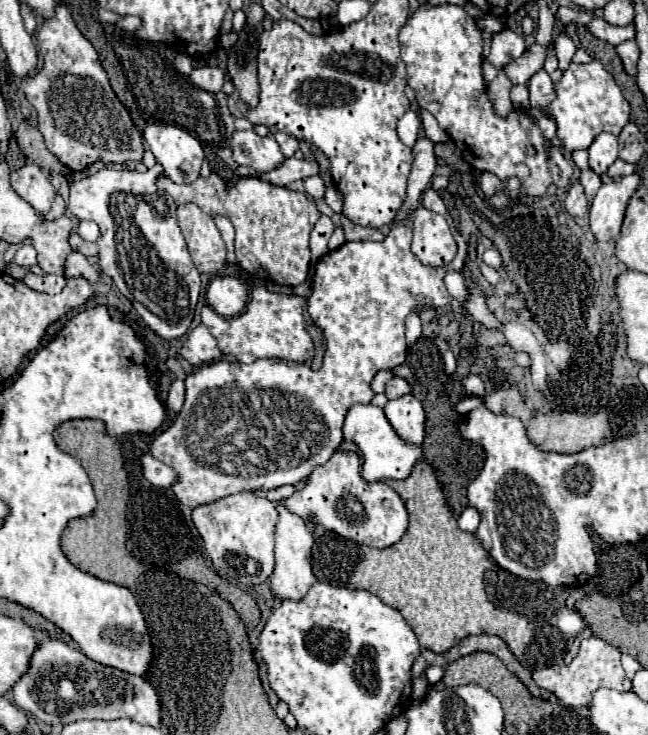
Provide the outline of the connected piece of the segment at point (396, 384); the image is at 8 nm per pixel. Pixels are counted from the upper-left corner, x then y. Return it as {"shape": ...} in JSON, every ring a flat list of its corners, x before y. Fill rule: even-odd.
{"shape":[[393,377,389,383,387,383,387,389,385,389,387,397,389,399,397,399,405,393,411,393,411,385,403,379,403,377]]}

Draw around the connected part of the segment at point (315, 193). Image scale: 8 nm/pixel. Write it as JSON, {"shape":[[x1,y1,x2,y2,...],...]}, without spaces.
{"shape":[[313,175,313,177,307,177,303,181,303,187,305,187,305,193,311,197,311,199,323,199,325,197,325,191,327,191,327,185,323,181,321,175]]}

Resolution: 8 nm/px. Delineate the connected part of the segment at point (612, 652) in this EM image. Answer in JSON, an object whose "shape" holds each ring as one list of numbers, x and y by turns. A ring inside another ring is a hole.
{"shape":[[593,635,593,637,581,641,581,649,579,649,577,657,567,667,557,665,557,667,539,669,533,673,533,679,541,689,551,691,563,705,567,705,567,707,589,707,593,693,601,687,617,689,617,691,629,691,631,689,631,681,625,677,619,657,621,657,621,651,617,647,613,647,607,641]]}

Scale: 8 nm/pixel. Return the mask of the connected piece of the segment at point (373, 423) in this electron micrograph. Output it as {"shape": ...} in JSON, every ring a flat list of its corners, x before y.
{"shape":[[355,403,347,415,343,425,343,435,347,441,355,441,361,457,363,457,363,477,369,481,385,481,385,479,397,479,403,481,411,477,415,465,423,461,423,447,403,441,391,423,387,421,381,407,375,407,371,403]]}

